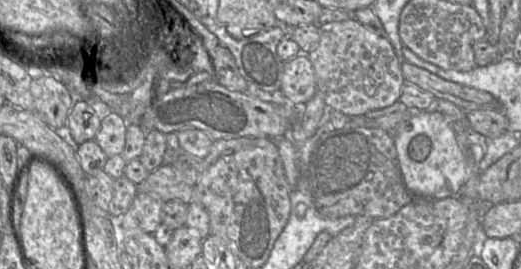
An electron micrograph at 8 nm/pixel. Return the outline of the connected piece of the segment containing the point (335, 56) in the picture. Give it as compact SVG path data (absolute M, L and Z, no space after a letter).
M355 18L318 26L320 41L308 56L315 72L317 92L322 95L328 106L348 116L363 116L367 112L388 107L399 100L405 79L400 61L386 36L370 31Z

